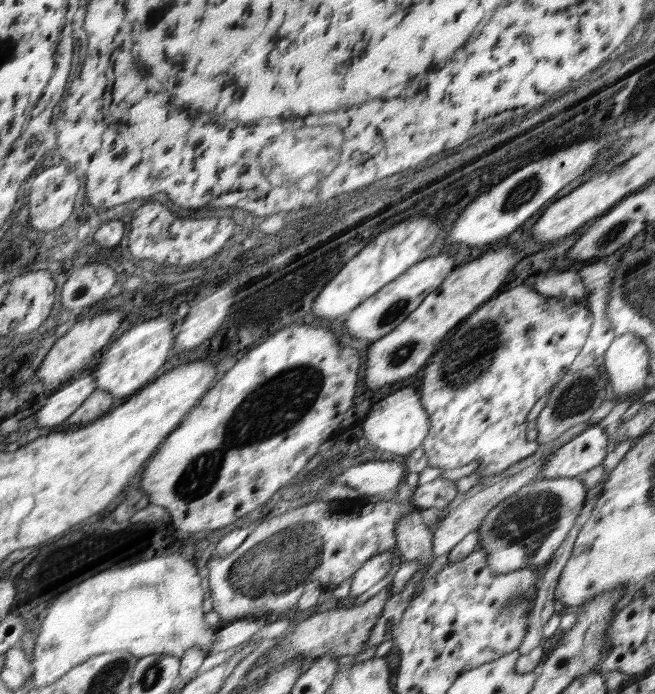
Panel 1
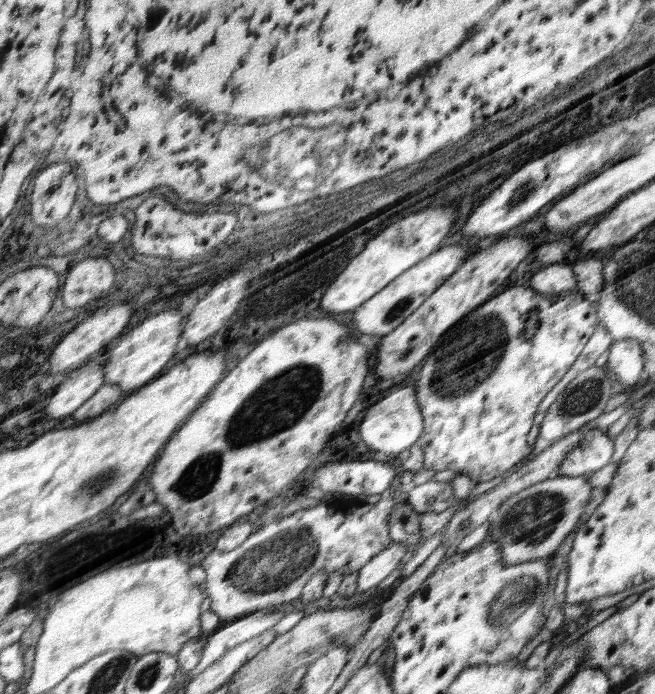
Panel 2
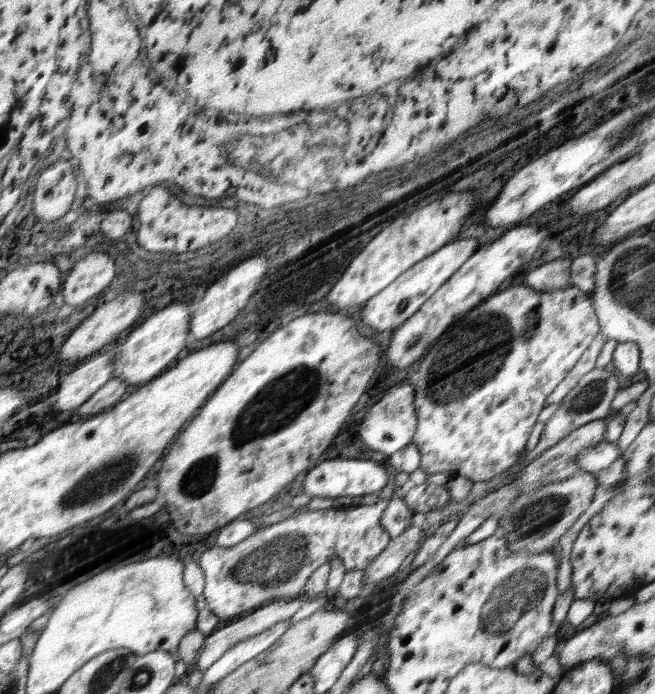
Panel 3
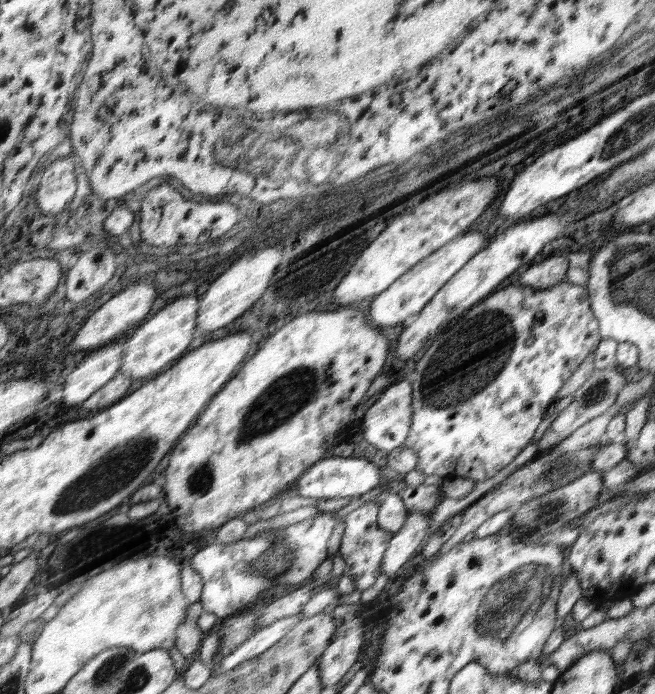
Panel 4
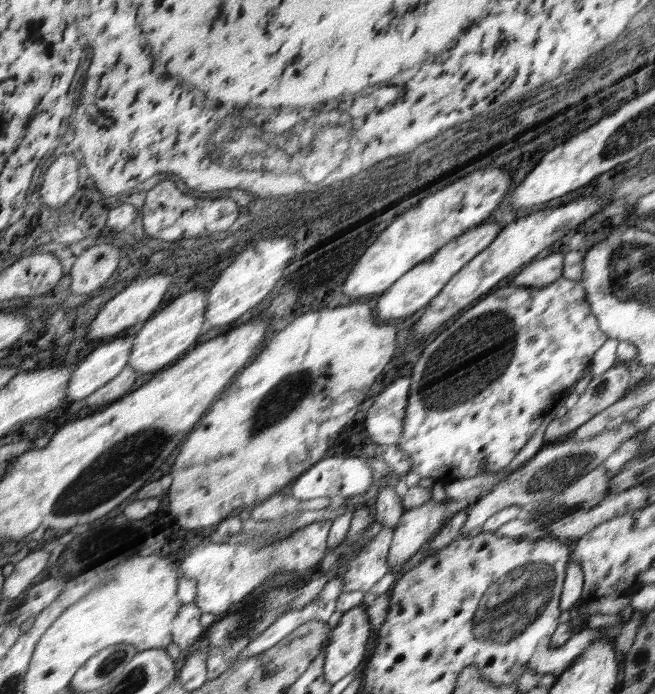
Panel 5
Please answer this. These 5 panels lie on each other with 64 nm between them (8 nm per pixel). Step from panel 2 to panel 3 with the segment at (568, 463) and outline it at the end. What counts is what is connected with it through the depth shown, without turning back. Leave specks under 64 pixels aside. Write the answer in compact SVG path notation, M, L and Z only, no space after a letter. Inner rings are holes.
M603 439L594 446L580 450L579 454L576 454L576 465L582 472L598 473L620 457L620 447L616 442Z

